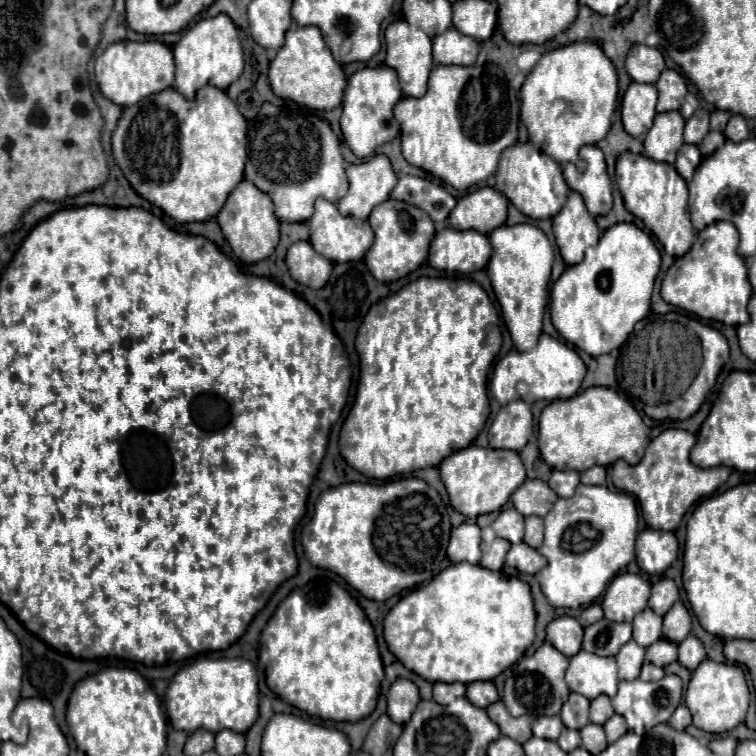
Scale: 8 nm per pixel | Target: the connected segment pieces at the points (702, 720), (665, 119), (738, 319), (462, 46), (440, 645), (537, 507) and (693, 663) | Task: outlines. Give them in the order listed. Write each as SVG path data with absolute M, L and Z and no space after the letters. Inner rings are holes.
M704 660L694 672L692 680L686 690L684 698L686 706L692 712L692 724L704 732L720 734L736 728L738 724L744 722L748 702L750 702L750 690L746 684L746 676L738 666L730 664L718 664L714 660Z
M680 112L656 114L654 126L650 128L644 140L646 156L658 162L674 164L676 154L684 144L682 132L684 132L684 118L680 116Z
M714 222L698 232L698 240L690 248L690 252L676 258L662 280L660 294L664 302L692 312L700 318L724 322L728 326L750 322L746 304L752 296L752 288L748 282L748 268L738 256L736 248L738 230L730 222Z
M448 28L444 34L438 34L432 40L432 54L436 64L458 64L458 66L470 66L476 62L480 44L460 34L456 28Z
M460 562L442 570L430 584L400 598L400 602L384 618L384 640L390 652L424 680L470 684L476 680L494 680L506 668L516 664L536 638L534 624L536 612L526 582L502 572L486 570L478 564Z
M526 480L514 494L512 504L522 516L540 516L544 518L552 504L558 500L556 492L542 480Z
M688 636L682 644L678 644L678 662L688 670L694 670L706 658L706 650L696 636Z

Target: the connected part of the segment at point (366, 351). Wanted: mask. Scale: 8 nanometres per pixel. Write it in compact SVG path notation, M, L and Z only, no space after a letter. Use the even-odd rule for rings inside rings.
M418 278L404 286L400 292L380 300L370 308L366 318L360 324L358 330L358 356L360 356L360 380L358 380L358 390L356 390L356 400L354 406L344 420L340 432L340 452L346 458L354 470L362 472L370 480L386 481L392 476L399 477L400 474L408 474L420 468L428 466L438 466L450 452L456 452L458 448L470 446L478 432L484 428L488 416L490 416L490 404L488 404L488 387L487 383L492 379L490 377L494 369L502 344L500 328L498 328L498 312L494 310L488 294L482 290L480 284L470 282L466 278Z

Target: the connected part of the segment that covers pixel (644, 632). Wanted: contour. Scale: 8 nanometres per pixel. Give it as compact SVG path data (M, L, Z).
M646 608L632 620L632 628L632 638L644 648L648 648L650 644L654 644L654 640L662 638L662 616Z

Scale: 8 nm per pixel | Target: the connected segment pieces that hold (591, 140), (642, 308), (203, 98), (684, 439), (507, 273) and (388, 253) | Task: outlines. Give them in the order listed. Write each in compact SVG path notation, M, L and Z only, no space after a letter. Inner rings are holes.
M574 42L540 58L526 76L520 98L520 118L528 128L530 142L560 164L574 164L584 144L596 144L608 134L618 100L618 76L598 44Z
M636 224L610 226L594 248L586 250L580 264L568 266L554 282L550 294L550 316L560 336L590 356L618 350L634 324L646 318L654 280L660 272L660 252L652 238Z
M204 86L194 100L186 100L178 90L168 88L124 108L112 134L112 154L132 188L150 204L164 208L164 212L180 224L206 222L222 210L230 192L244 178L246 118L238 112L228 94L216 86Z
M664 430L656 436L648 448L640 464L630 466L624 460L618 460L612 470L612 482L618 490L634 496L642 508L642 516L650 528L658 530L676 530L682 522L688 508L704 496L712 496L730 476L730 468L726 474L726 466L718 468L698 468L690 462L690 450L694 446L694 434L686 430Z
M532 224L500 226L488 234L494 254L486 272L502 308L502 318L510 330L516 350L532 350L542 334L542 316L548 302L548 282L554 262L554 250L548 236Z
M390 198L372 210L368 222L376 234L376 240L364 260L376 280L396 282L408 276L410 272L414 272L420 264L424 264L428 256L430 240L434 238L434 222L430 220L430 216L426 216L426 212L422 212L412 204Z

